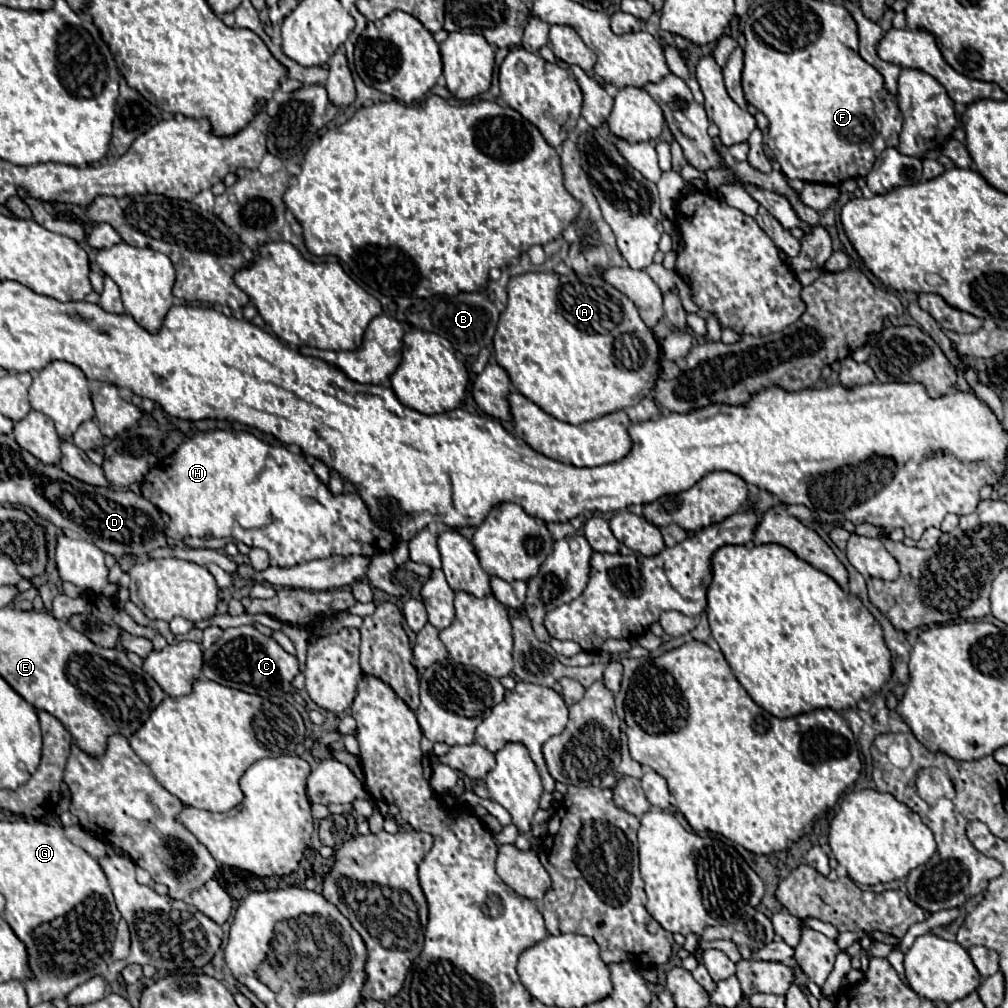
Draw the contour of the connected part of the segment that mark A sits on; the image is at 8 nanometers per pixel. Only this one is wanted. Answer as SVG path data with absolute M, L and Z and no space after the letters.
M526 272L526 274L510 278L510 282L508 282L508 304L506 304L506 310L500 314L498 330L494 334L494 358L508 372L514 388L520 394L524 394L534 404L538 404L550 416L554 416L562 422L570 422L570 424L590 422L590 420L602 418L606 414L612 414L616 410L624 410L624 408L638 404L642 398L650 396L650 392L652 392L652 388L658 380L658 374L660 374L660 344L658 344L654 332L642 322L634 302L628 296L624 296L614 286L610 286L608 282L604 282L600 278L588 278L588 288L584 288L584 284L578 280L578 276L574 276L574 274L560 276L556 272Z

